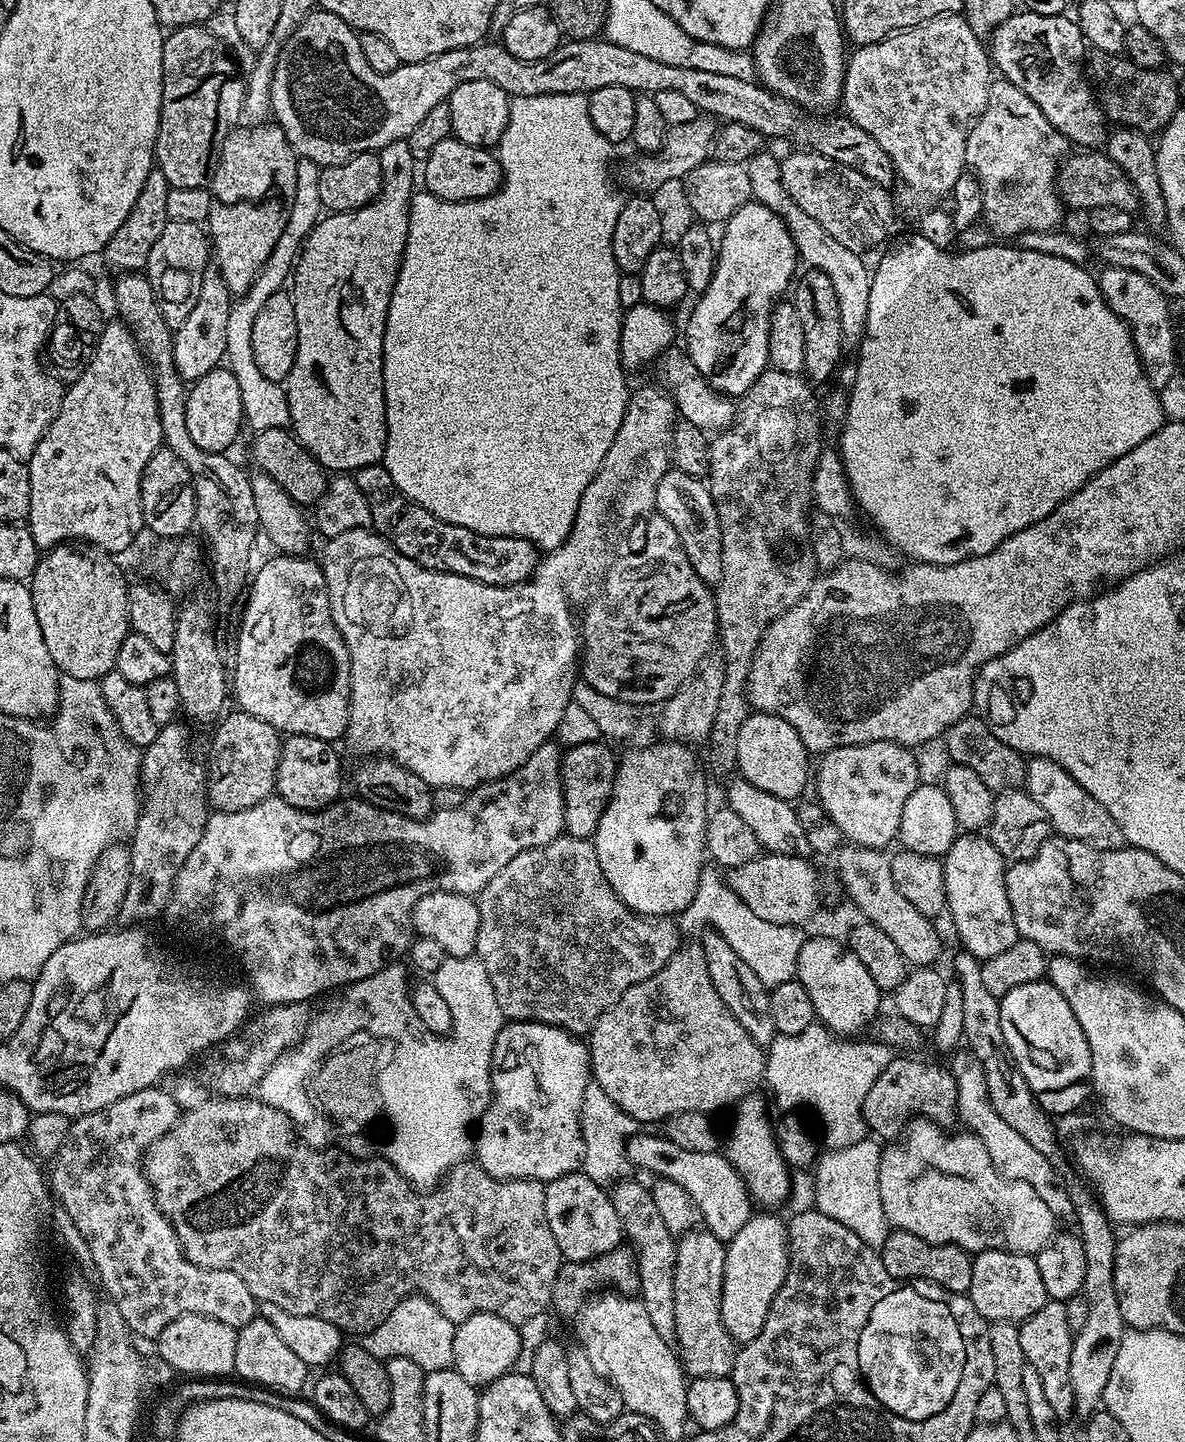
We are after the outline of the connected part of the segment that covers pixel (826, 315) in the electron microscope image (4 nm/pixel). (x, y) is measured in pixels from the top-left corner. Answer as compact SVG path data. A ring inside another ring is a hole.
M808 268L801 271L791 289L790 302L796 307L798 318L802 318L802 330L806 334L806 362L803 375L813 385L819 386L835 374L836 367L840 364L840 347L844 348L846 344L833 283L818 269Z

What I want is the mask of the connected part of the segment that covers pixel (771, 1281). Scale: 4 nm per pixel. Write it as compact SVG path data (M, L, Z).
M768 1210L754 1214L746 1222L746 1226L742 1226L742 1230L738 1230L738 1234L734 1234L734 1238L726 1244L722 1322L740 1346L762 1334L770 1302L774 1302L774 1294L778 1294L788 1273L788 1225L785 1217L776 1215L780 1214L773 1214Z

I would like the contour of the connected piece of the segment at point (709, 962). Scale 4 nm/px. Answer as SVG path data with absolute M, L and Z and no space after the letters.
M708 930L703 933L702 947L706 954L706 970L710 970L710 982L714 982L714 990L718 990L718 998L738 1018L738 1026L754 1038L754 1042L761 1046L767 1046L777 1034L774 1026L774 1018L770 1015L770 989L764 985L762 978L742 962L739 954L734 954L734 946L730 946L715 930Z

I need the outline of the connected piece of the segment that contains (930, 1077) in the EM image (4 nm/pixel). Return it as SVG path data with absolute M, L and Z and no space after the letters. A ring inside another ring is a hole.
M900 1054L879 1074L864 1102L864 1118L867 1127L877 1132L881 1141L892 1142L917 1118L932 1120L948 1126L957 1119L956 1103L958 1086L952 1077L951 1067L931 1064L928 1060L911 1060L911 1055Z

